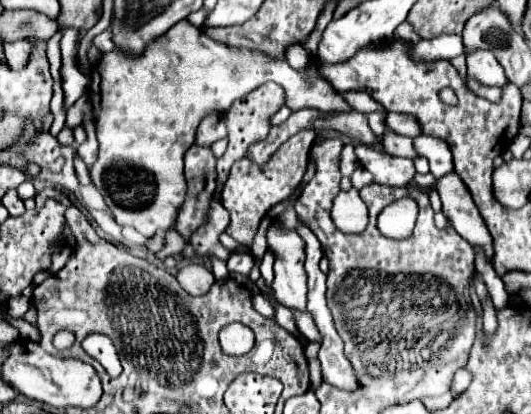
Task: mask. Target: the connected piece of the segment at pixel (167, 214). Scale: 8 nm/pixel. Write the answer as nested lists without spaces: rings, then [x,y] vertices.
[[[187,20],[177,22],[169,28],[169,32],[153,40],[139,58],[127,58],[117,50],[103,54],[99,64],[93,68],[87,88],[99,136],[99,156],[89,168],[89,174],[91,182],[105,192],[103,198],[113,212],[115,222],[121,226],[133,226],[147,238],[157,230],[169,230],[187,190],[183,176],[183,154],[195,142],[195,132],[201,118],[211,112],[227,112],[237,98],[253,92],[269,80],[283,86],[287,106],[291,110],[317,108],[321,112],[353,112],[353,108],[345,104],[345,98],[327,80],[321,80],[317,64],[309,62],[305,72],[297,72],[287,64],[287,60],[271,60],[271,56],[259,50],[221,44]]]

